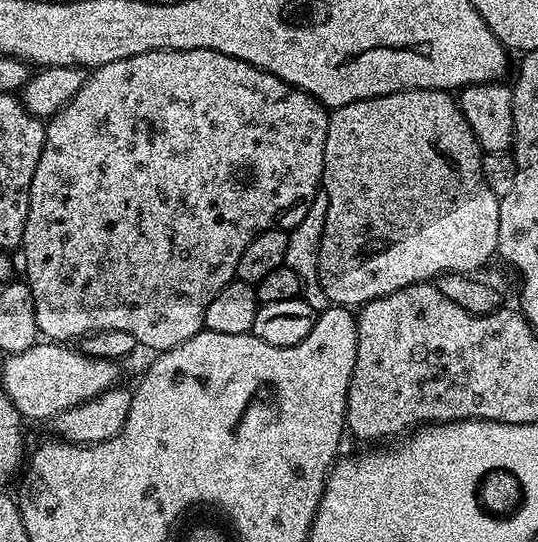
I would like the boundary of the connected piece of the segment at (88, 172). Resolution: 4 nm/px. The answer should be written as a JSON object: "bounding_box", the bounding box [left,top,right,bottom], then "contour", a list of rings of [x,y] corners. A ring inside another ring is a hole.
{"bounding_box":[21,50,329,350],"contour":[[[153,50],[149,54],[137,54],[133,58],[121,58],[117,62],[109,62],[105,66],[94,69],[88,75],[85,86],[77,90],[77,94],[70,102],[55,116],[46,121],[47,141],[41,150],[41,162],[37,162],[37,170],[33,174],[33,182],[29,186],[29,218],[25,222],[25,234],[21,245],[23,252],[23,264],[27,267],[25,282],[31,287],[33,294],[33,306],[37,314],[37,326],[40,337],[51,342],[75,342],[84,336],[93,336],[97,332],[108,332],[109,330],[126,330],[133,334],[140,345],[154,350],[166,350],[173,346],[181,346],[193,334],[204,331],[203,319],[205,310],[209,310],[209,302],[221,294],[221,290],[230,280],[236,279],[235,271],[245,246],[253,242],[257,234],[264,232],[266,228],[272,227],[275,220],[282,212],[290,210],[294,204],[302,205],[310,201],[316,192],[320,191],[323,183],[323,159],[325,158],[325,138],[327,137],[327,118],[329,112],[318,100],[314,100],[308,92],[287,84],[281,78],[253,66],[249,62],[241,62],[241,58],[233,58],[229,54],[221,54],[217,50]]]}

